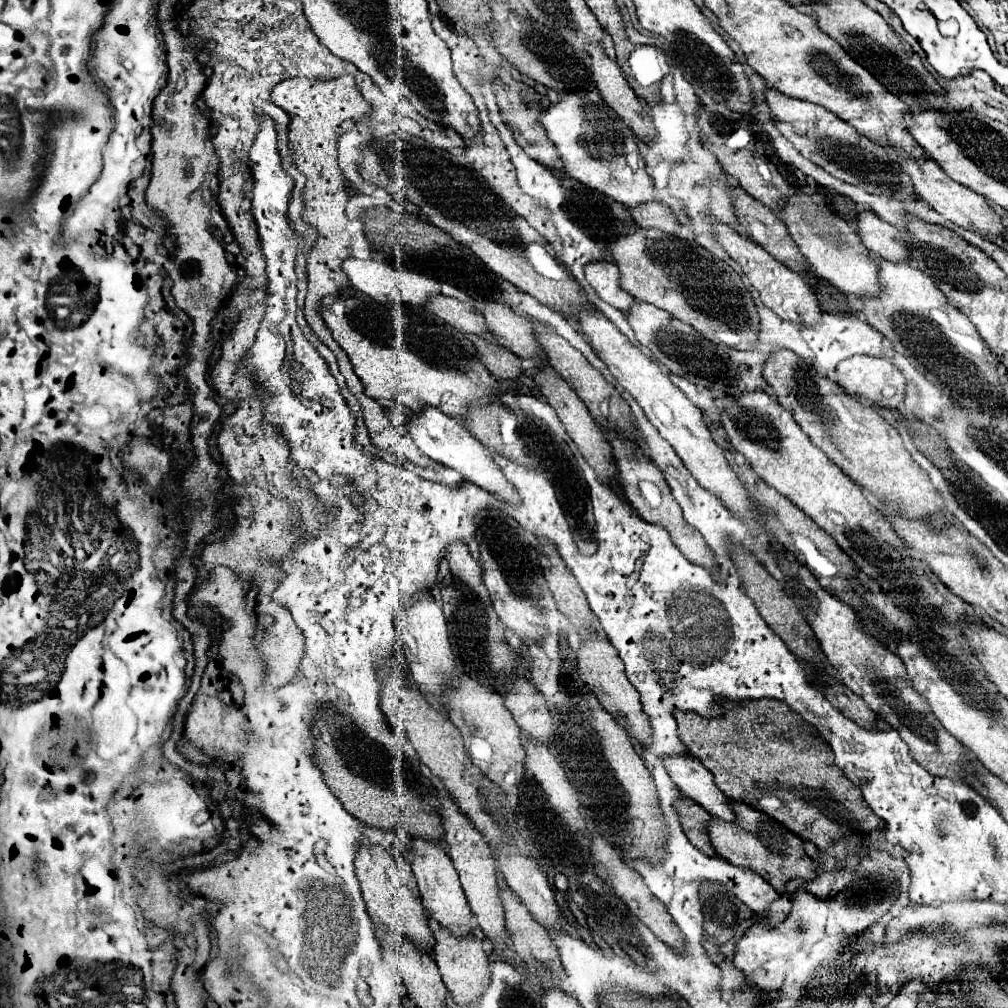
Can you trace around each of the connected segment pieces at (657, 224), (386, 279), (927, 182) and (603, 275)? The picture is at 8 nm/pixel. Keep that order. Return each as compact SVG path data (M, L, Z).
M657 200L645 202L643 206L637 208L629 208L629 214L633 216L635 224L641 228L657 228L667 234L675 234L679 228L679 218L671 212L671 208L667 208Z
M347 258L341 264L341 270L347 274L349 282L361 290L363 294L371 296L377 302L409 302L409 304L427 304L427 298L431 294L439 294L441 286L437 280L427 278L419 272L411 272L411 270L397 270L393 266L389 266L387 262L379 262L379 260L359 260L359 258Z
M889 146L889 150L891 150L893 162L897 162L897 164L901 166L901 170L905 170L905 174L909 174L915 192L917 192L933 210L937 210L943 218L955 222L957 226L969 228L969 230L973 230L973 232L977 232L977 234L981 234L981 236L985 236L985 238L999 238L999 236L1003 234L1003 226L1001 226L1001 222L999 222L1001 218L999 218L999 214L995 212L995 208L989 206L987 200L985 200L981 194L971 192L967 186L963 186L963 184L951 180L951 178L941 170L941 166L939 166L935 160L931 160L931 158L927 158L927 156L919 156L919 158L907 156L905 152L901 152L901 150L895 148L895 146Z
M591 260L585 264L585 278L607 304L619 310L627 310L633 304L633 296L619 286L619 270L613 262Z

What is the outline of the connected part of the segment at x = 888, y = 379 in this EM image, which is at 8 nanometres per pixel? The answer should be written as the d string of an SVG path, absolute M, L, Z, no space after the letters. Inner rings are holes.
M857 354L857 356L845 358L843 362L839 362L837 382L839 382L839 386L845 388L847 394L861 396L877 408L899 408L899 404L905 398L905 382L907 380L891 360L867 356L867 354Z

